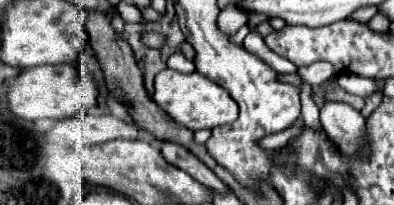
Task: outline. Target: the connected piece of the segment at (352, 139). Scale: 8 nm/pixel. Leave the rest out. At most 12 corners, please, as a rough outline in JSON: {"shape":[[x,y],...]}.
{"shape":[[325,100],[319,120],[347,154],[365,140],[365,118],[349,104]]}

